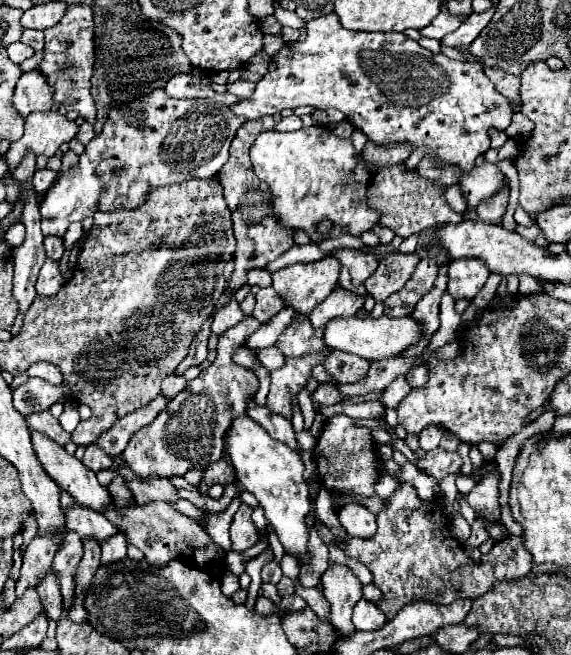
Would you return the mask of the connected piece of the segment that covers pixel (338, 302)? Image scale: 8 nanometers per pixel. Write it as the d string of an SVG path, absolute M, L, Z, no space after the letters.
M336 288L328 298L324 298L324 302L320 302L320 306L316 306L316 310L312 310L310 322L314 328L324 328L324 324L332 318L354 316L358 310L362 310L364 300L366 300L364 294L354 294Z

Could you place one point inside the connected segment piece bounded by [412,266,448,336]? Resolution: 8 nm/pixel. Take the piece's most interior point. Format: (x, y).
(427, 309)

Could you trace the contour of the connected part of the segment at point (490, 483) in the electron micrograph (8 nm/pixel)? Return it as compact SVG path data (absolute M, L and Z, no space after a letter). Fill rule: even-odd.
M492 468L484 474L484 478L474 486L474 490L466 496L468 504L480 512L482 516L490 520L500 518L500 506L498 506L498 482L500 472L494 472Z

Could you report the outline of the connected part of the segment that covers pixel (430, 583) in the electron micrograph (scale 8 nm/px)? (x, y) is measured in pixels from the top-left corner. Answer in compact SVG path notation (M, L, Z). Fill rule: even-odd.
M400 484L394 494L384 500L384 508L376 516L376 522L378 532L372 538L347 534L339 546L346 556L360 560L372 572L372 582L382 592L378 608L386 614L386 620L392 620L398 610L418 600L430 600L444 606L458 598L476 600L492 588L494 580L522 578L532 568L532 556L518 536L508 536L498 542L490 554L482 554L480 562L474 562L466 554L462 542L454 538L450 518L442 504L422 500L412 484Z

